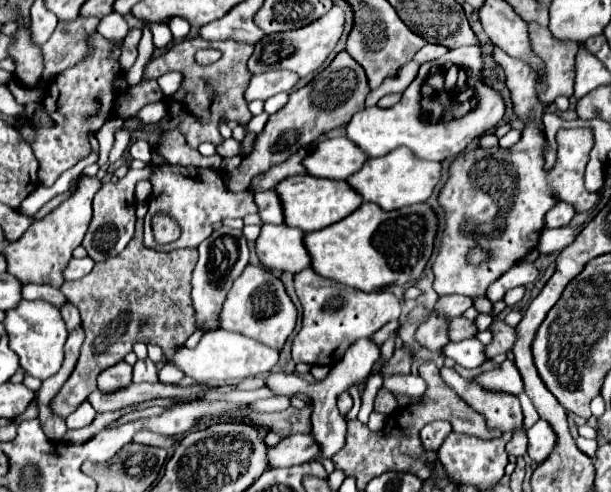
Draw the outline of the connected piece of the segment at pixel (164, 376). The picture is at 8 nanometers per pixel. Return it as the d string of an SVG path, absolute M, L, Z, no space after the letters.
M164 365L160 369L160 383L178 383L184 377L184 373L180 369L176 369L174 365Z

